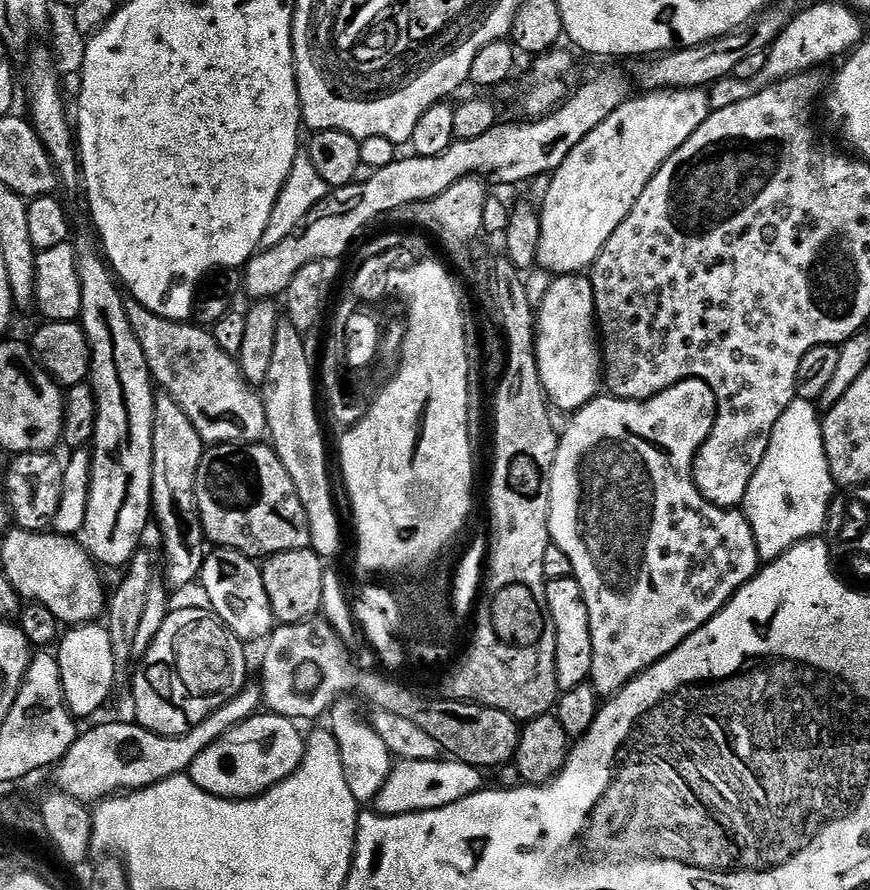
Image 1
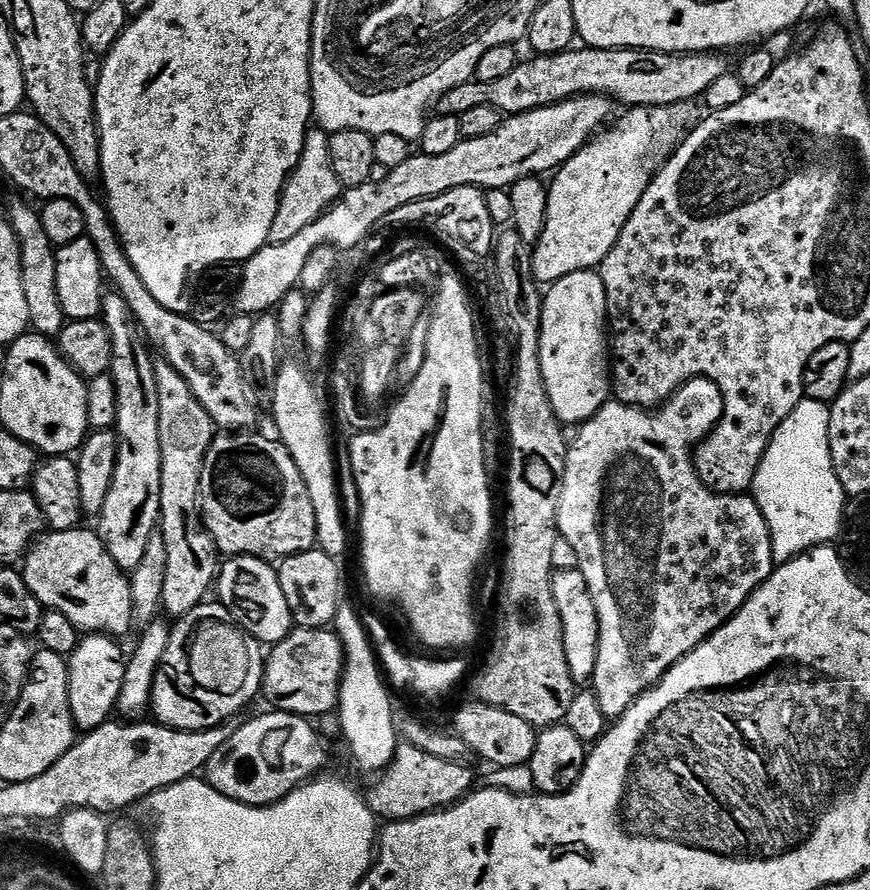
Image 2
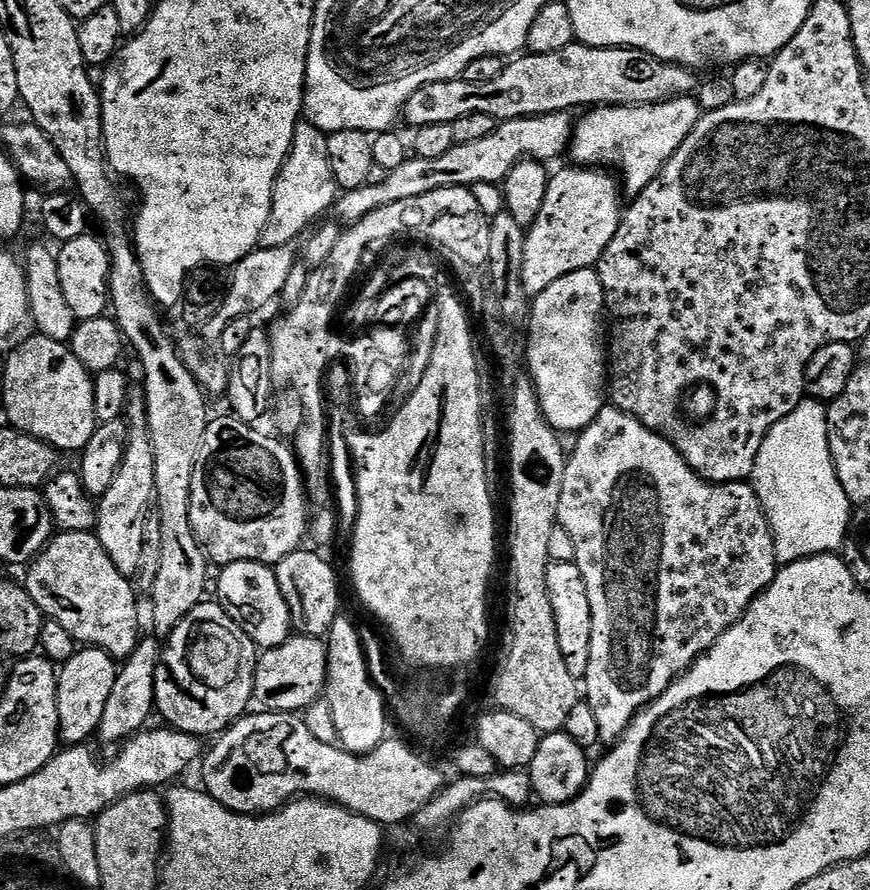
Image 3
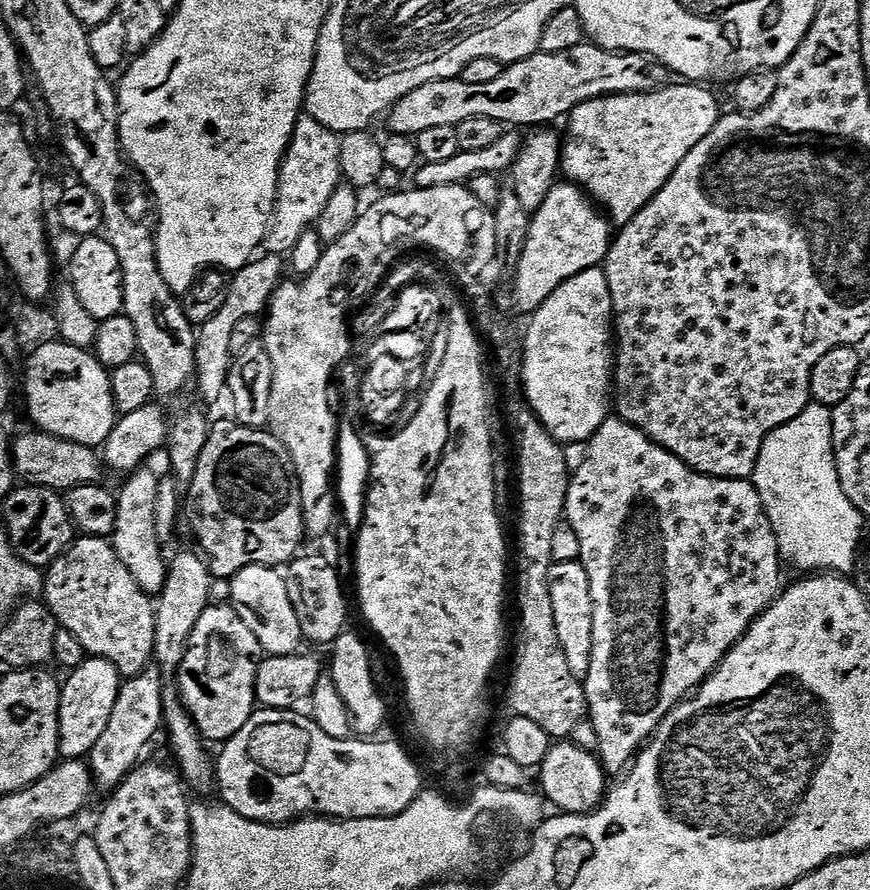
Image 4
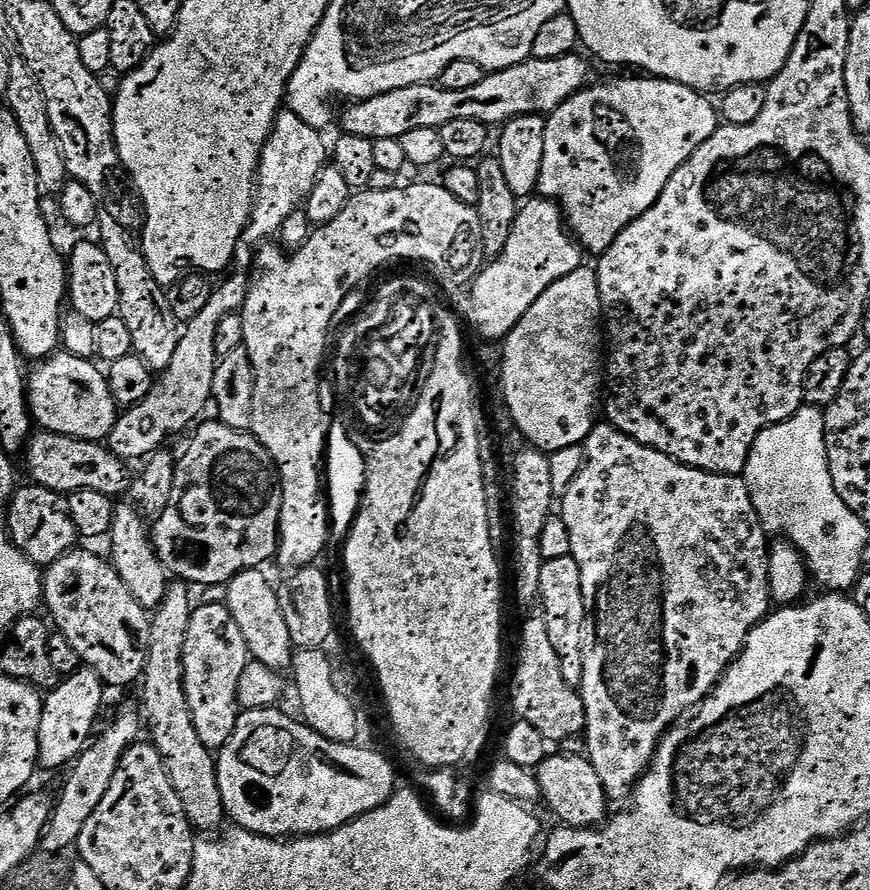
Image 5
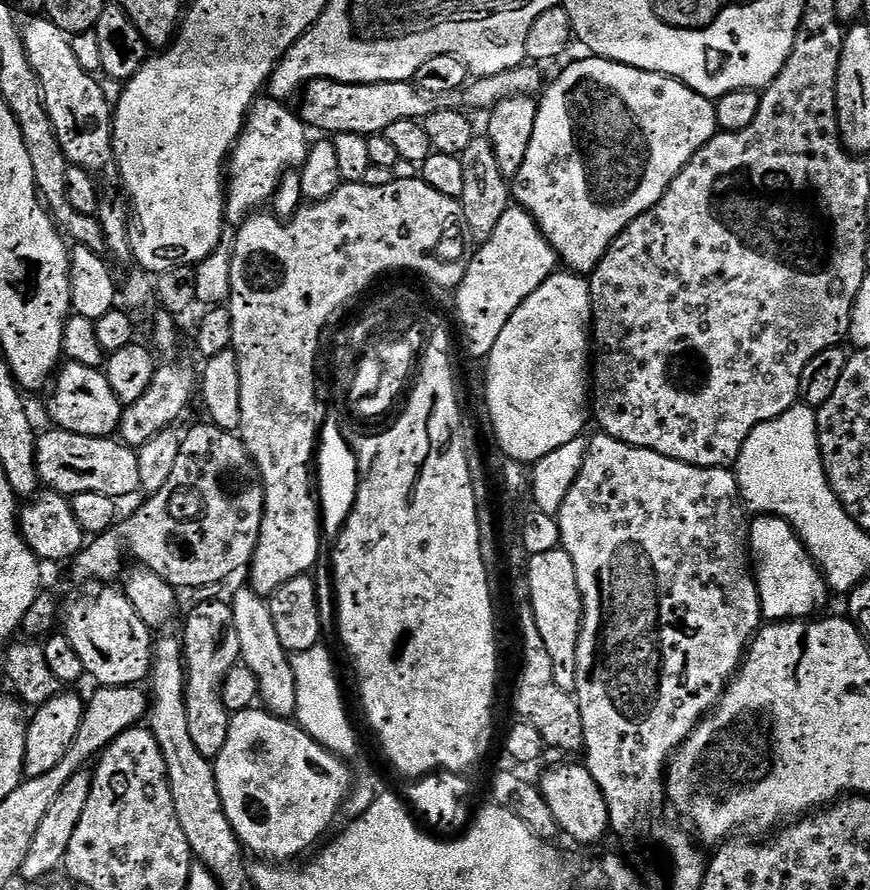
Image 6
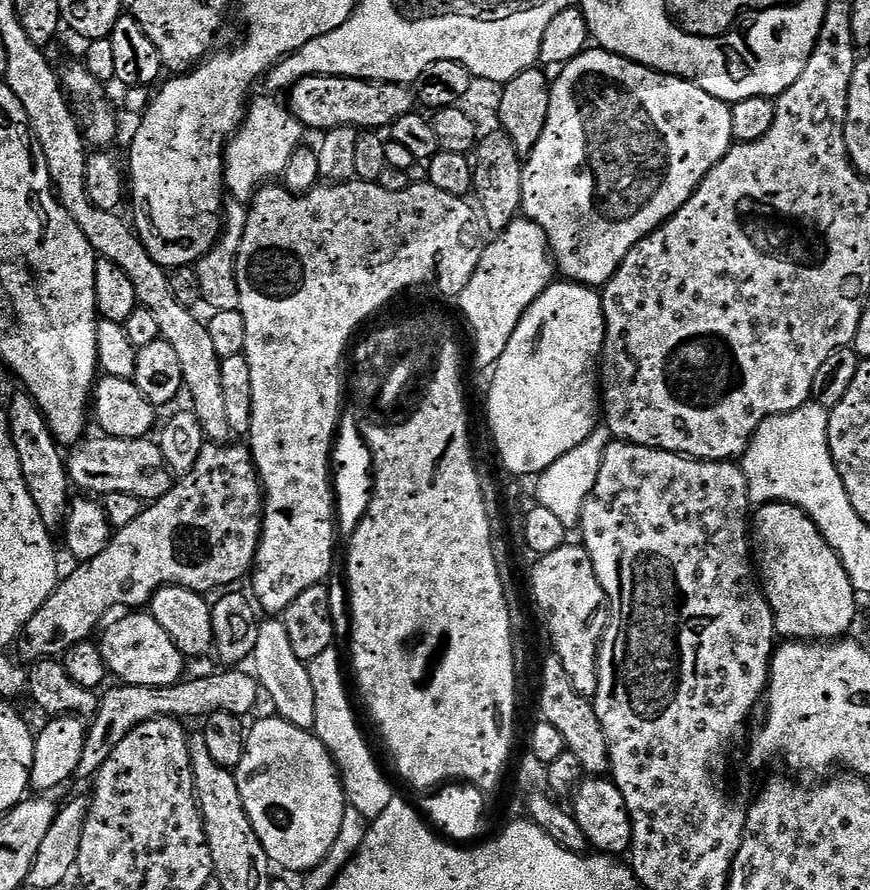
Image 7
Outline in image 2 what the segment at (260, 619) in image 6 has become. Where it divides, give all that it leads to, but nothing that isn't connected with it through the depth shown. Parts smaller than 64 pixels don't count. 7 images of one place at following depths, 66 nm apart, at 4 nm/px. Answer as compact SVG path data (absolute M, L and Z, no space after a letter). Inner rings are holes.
M236 556L227 559L221 565L217 580L220 602L229 607L231 613L240 614L240 624L249 635L262 644L274 646L285 640L291 632L294 621L286 603L286 596L277 569L263 557ZM224 563L226 563L224 565Z

